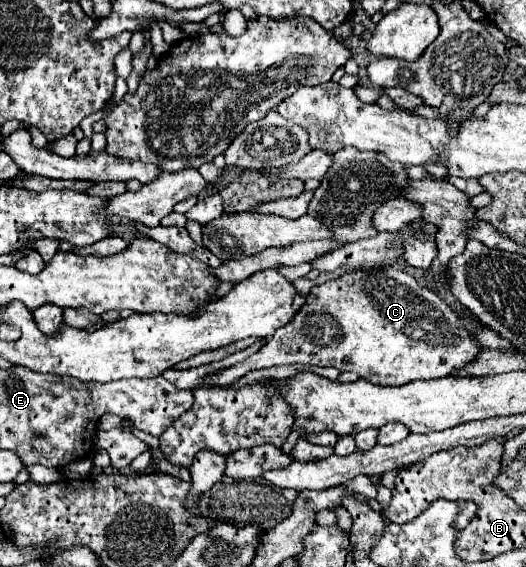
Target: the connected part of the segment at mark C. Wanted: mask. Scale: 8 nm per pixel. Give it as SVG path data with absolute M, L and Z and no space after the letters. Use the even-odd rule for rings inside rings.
M376 268L376 270L366 270L366 272L348 272L336 280L328 280L320 286L314 286L310 290L310 294L306 296L306 304L302 304L302 308L298 310L298 316L294 316L294 320L290 320L290 324L286 324L286 328L278 328L274 332L274 336L268 340L268 344L252 354L250 358L246 358L244 362L236 364L236 366L230 366L230 368L224 368L222 372L214 374L214 376L208 376L202 380L200 386L228 386L232 384L234 380L242 378L246 372L254 370L254 368L268 368L268 366L278 366L278 364L312 364L312 366L332 366L332 368L338 368L340 372L356 372L360 374L360 378L372 382L372 384L380 384L380 386L402 386L406 382L414 382L414 380L430 380L430 378L444 378L448 376L454 368L462 368L464 364L468 364L470 360L474 360L474 356L480 352L480 346L468 336L468 332L464 330L464 326L458 322L458 316L454 314L454 310L436 294L432 292L430 288L418 284L408 272L404 270L396 270L396 268Z

